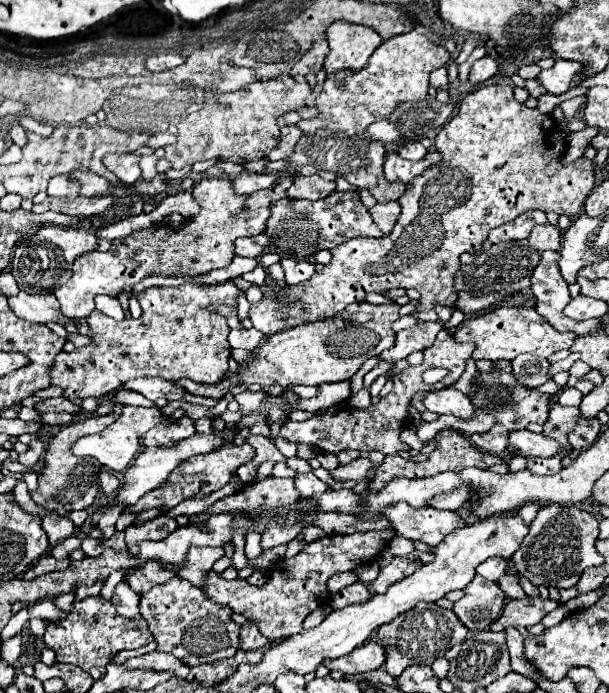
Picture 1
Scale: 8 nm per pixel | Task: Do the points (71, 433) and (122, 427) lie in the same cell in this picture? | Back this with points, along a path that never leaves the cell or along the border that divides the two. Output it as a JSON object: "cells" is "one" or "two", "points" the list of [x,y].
{"cells":"two","points":[[103,470],[99,461],[91,457],[75,456],[71,448],[79,438],[102,432],[109,424],[112,424],[119,417],[124,405]]}

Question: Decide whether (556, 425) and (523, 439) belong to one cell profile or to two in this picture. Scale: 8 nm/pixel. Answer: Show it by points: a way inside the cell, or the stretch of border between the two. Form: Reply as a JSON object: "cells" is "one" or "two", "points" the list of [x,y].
{"cells":"two","points":[[543,433],[545,436],[547,436],[547,438],[552,439],[552,441],[557,441],[560,442],[560,445],[570,447]]}

